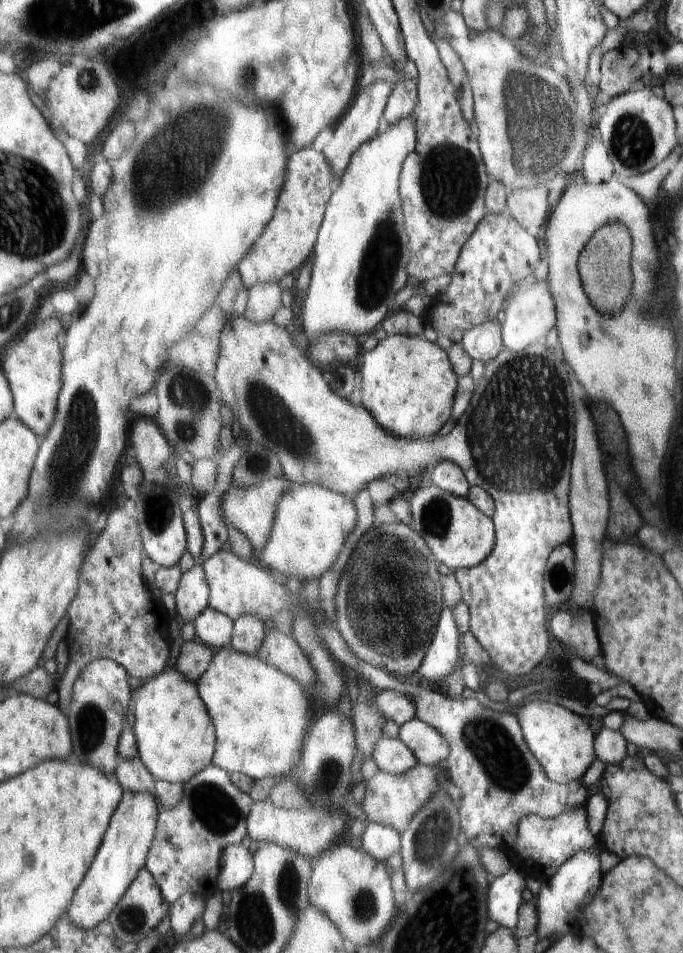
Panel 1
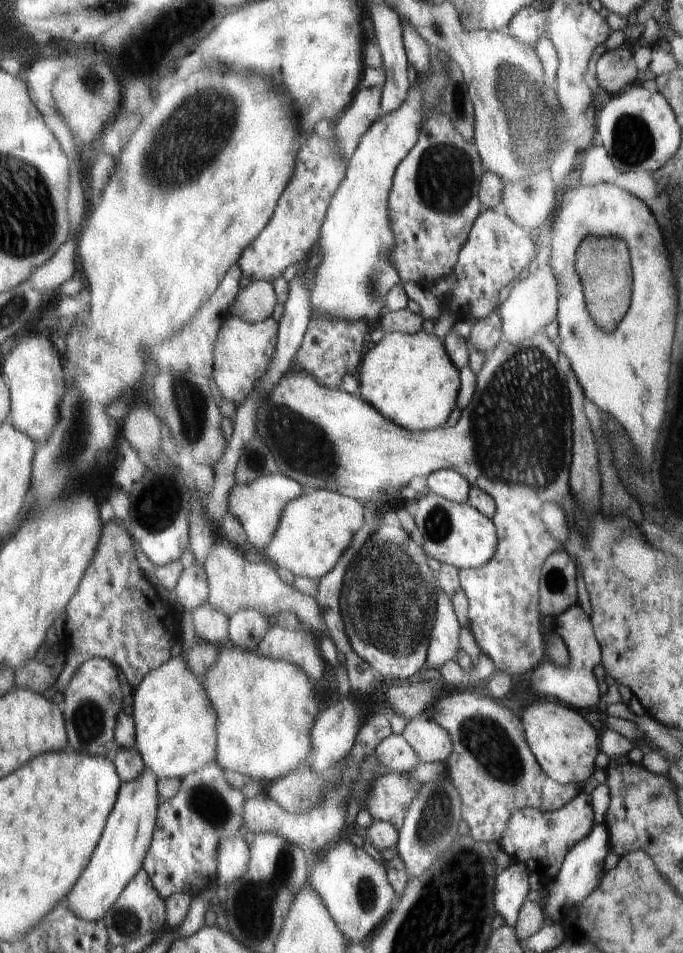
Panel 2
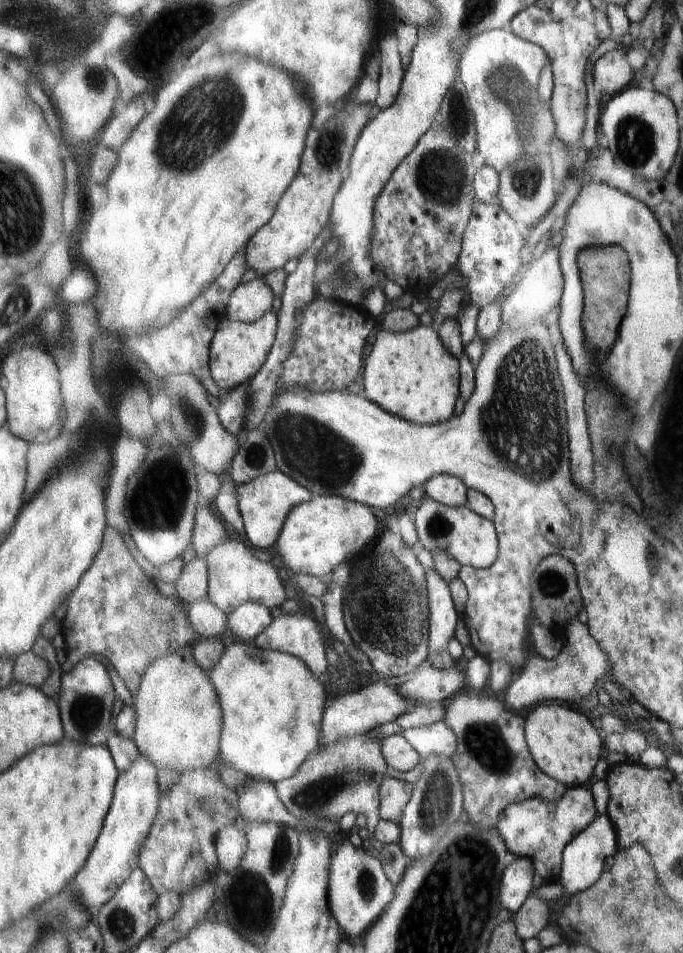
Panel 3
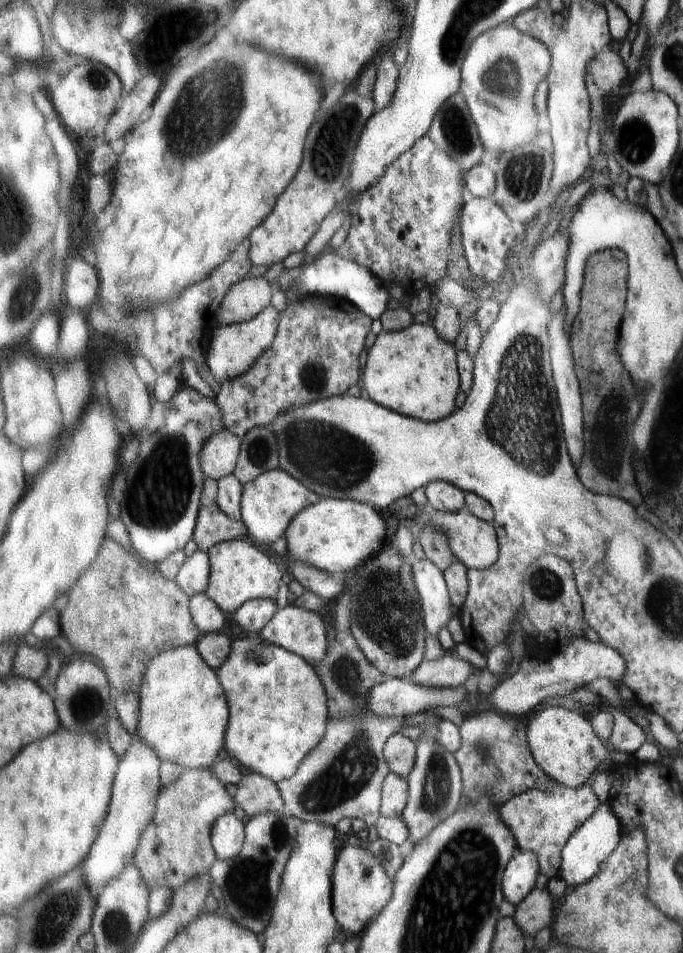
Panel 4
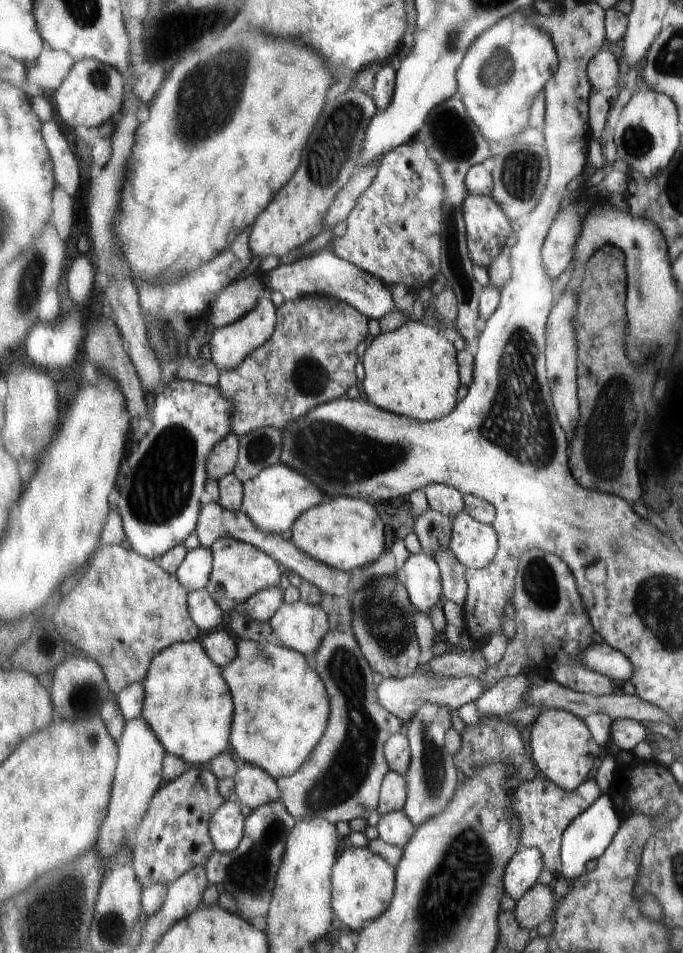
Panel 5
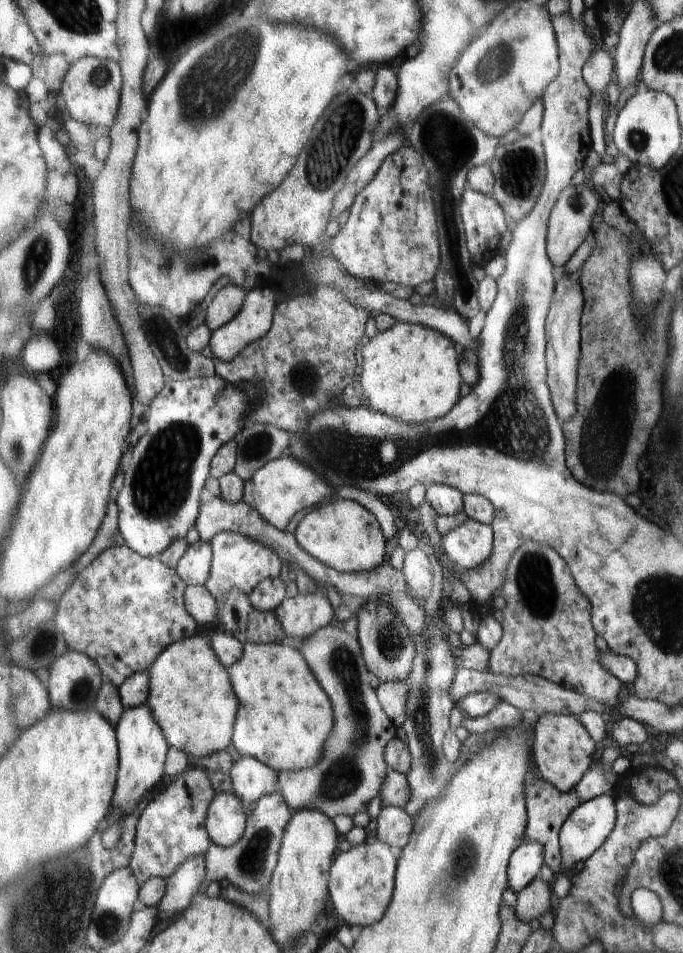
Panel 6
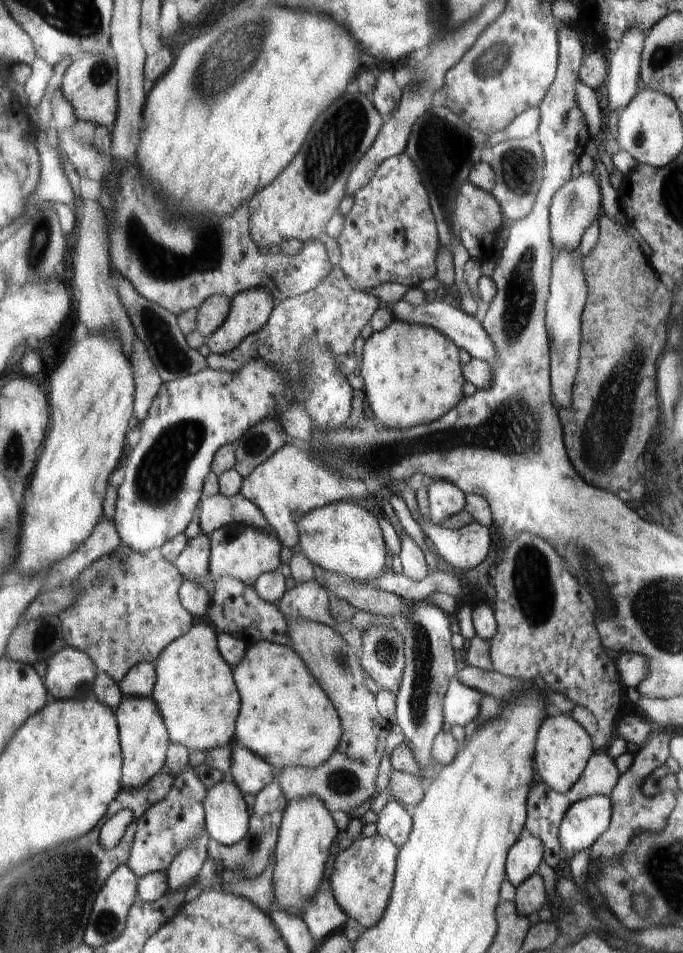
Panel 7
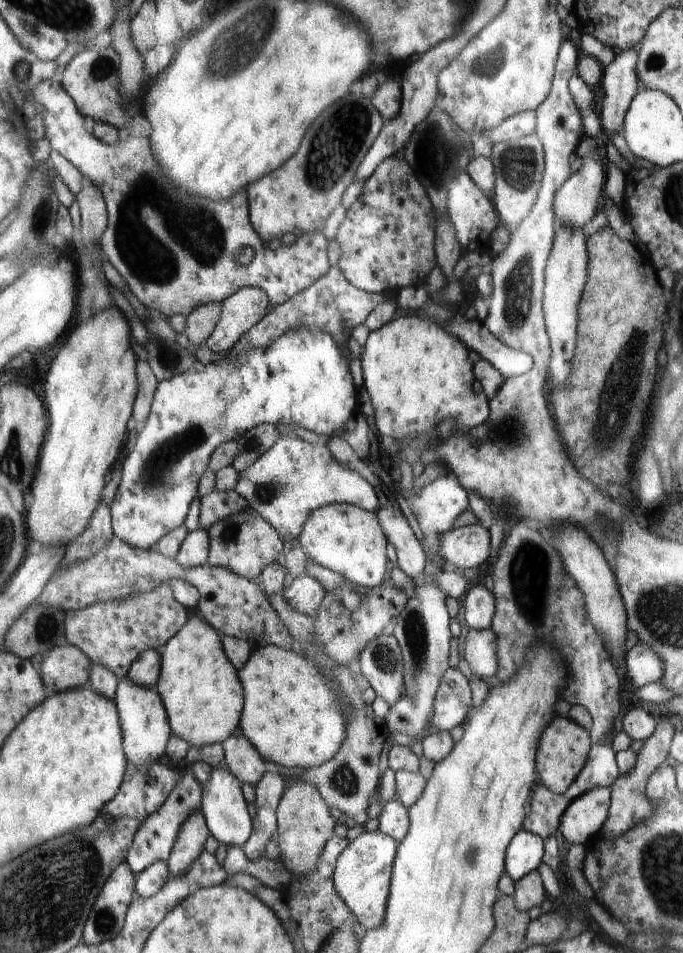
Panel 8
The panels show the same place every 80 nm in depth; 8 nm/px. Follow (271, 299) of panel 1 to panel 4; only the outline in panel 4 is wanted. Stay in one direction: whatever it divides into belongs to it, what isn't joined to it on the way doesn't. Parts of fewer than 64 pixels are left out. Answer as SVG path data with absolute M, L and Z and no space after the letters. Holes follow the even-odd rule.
M247 276L233 284L214 317L224 325L252 320L261 310L271 306L272 291L264 278Z

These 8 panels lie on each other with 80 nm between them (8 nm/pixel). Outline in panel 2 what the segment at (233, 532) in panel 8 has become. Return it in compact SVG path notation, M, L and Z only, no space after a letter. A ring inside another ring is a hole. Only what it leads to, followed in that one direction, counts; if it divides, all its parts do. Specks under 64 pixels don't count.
M224 541L218 542L212 548L209 558L204 564L205 572L208 574L210 606L218 609L218 612L225 613L231 617L235 612L242 609L256 609L264 616L277 615L280 612L292 611L302 626L319 640L322 636L329 636L329 630L322 616L319 604L313 596L302 594L298 589L286 586L276 570L270 566L270 562L250 562L246 560L238 548L226 546Z

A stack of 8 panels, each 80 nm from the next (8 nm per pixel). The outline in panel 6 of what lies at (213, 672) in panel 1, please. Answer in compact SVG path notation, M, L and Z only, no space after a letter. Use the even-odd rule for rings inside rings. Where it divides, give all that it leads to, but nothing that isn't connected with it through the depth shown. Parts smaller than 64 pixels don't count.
M247 643L229 676L241 702L233 738L241 756L256 758L278 773L316 767L325 758L336 716L328 694L298 650L282 643Z

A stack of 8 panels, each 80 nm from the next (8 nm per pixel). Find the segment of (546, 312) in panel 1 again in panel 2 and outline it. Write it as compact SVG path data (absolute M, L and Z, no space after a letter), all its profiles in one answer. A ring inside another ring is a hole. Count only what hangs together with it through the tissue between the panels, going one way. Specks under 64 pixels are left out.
M546 264L543 268L535 266L516 284L509 287L507 295L500 307L501 327L503 336L512 343L529 339L536 333L545 332L546 326L557 318L557 302L559 297L557 279Z

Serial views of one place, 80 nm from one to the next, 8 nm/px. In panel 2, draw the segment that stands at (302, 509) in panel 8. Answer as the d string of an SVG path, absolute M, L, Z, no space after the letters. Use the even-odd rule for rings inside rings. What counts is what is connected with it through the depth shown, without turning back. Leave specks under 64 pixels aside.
M278 472L261 476L252 483L235 484L229 494L228 510L238 519L238 522L241 522L249 544L258 552L264 553L276 534L286 504L302 494L304 494L304 488L301 484Z

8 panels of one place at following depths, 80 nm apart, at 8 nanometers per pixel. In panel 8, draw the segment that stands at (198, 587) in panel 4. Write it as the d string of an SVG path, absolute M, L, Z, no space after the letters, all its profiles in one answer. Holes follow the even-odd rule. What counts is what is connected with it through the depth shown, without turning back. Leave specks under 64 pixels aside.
M202 528L186 535L180 550L175 556L180 566L194 568L209 562L209 535Z

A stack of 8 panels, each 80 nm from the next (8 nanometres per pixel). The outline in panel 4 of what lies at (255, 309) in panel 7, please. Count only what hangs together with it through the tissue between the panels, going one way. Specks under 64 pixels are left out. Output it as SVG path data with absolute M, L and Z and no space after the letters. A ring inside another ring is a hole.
M270 306L261 310L252 320L230 325L220 324L208 338L209 348L205 358L205 364L214 380L221 385L248 372L273 343L278 323L278 312Z

